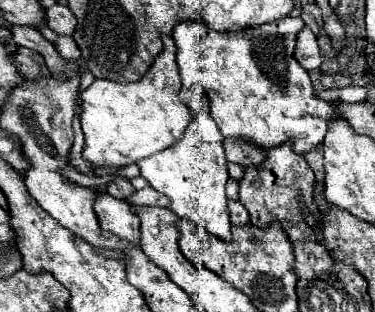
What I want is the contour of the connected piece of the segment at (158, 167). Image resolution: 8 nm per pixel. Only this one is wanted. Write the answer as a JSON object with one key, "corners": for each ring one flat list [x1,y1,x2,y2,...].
{"corners":[[196,94,188,106,194,112,194,118,186,126,182,140,176,146,170,146,158,154,140,160,138,168,148,184,170,200,168,210,172,210,178,218,192,220,196,226,208,230,212,236,230,242,232,236,226,206,228,170,222,144,224,136,220,136,220,130,210,116,210,102,204,94]]}

